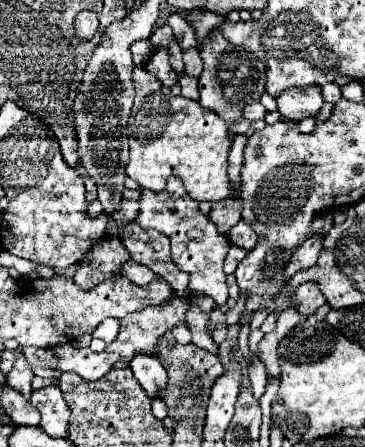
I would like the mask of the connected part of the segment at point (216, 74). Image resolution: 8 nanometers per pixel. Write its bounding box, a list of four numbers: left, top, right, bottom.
[198,31,266,127]

